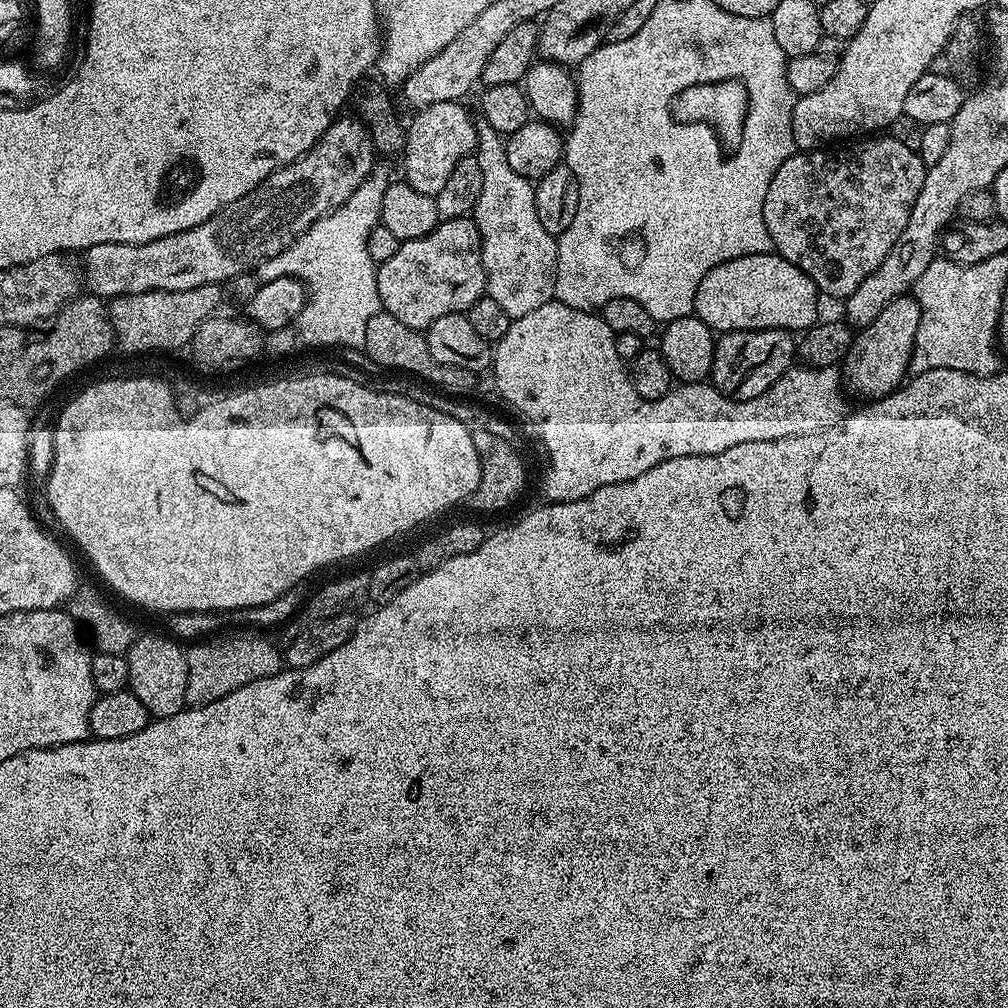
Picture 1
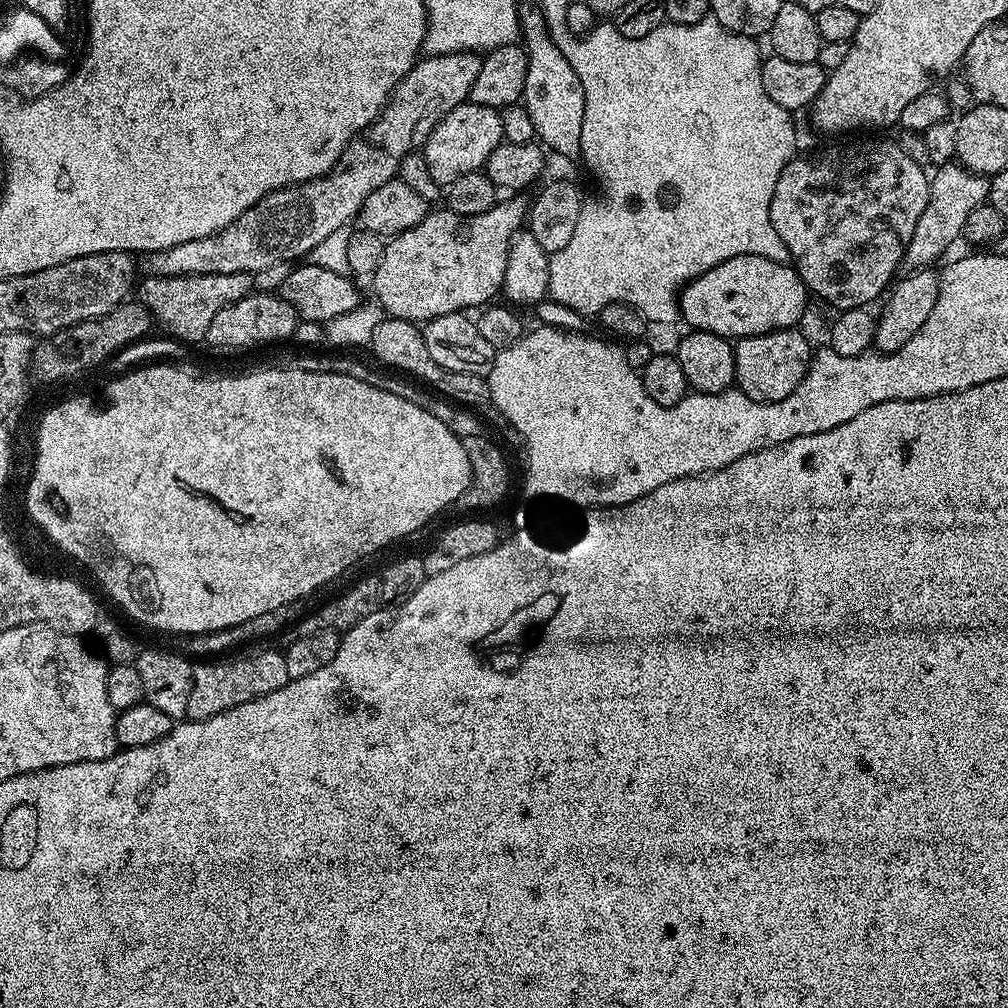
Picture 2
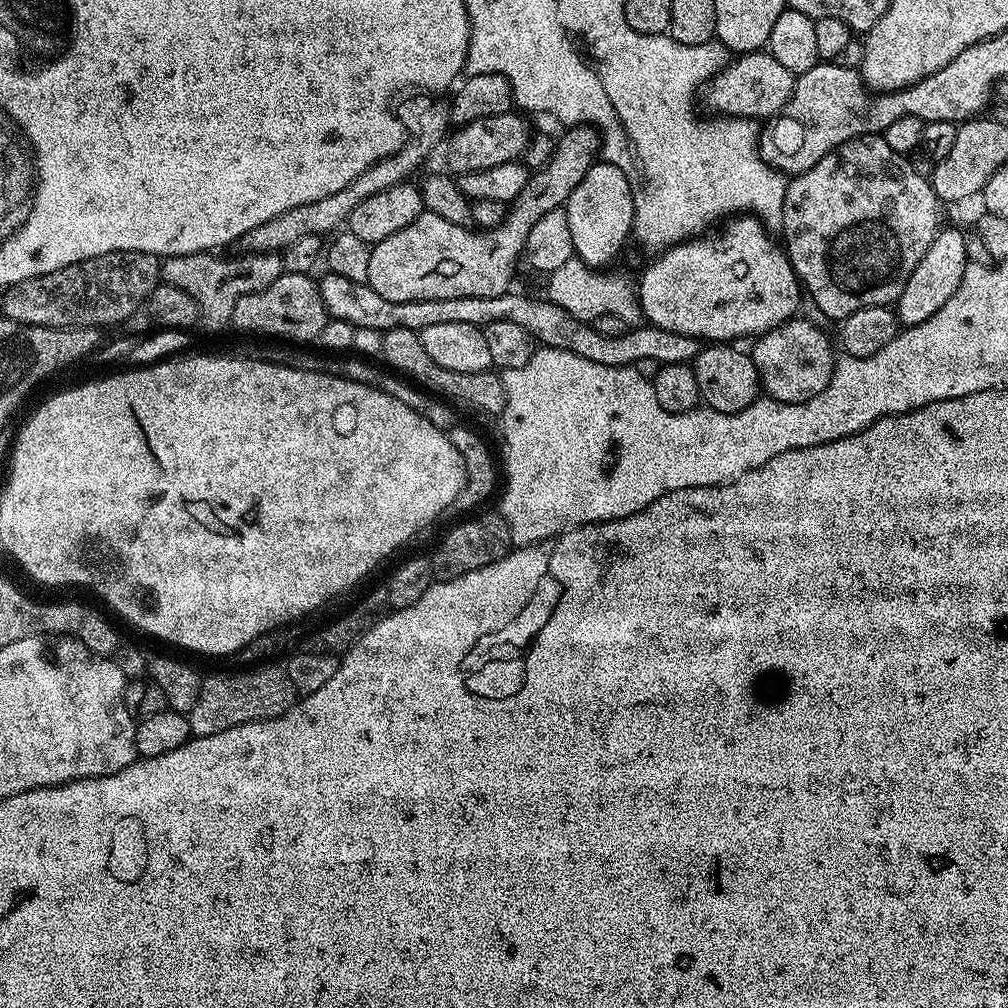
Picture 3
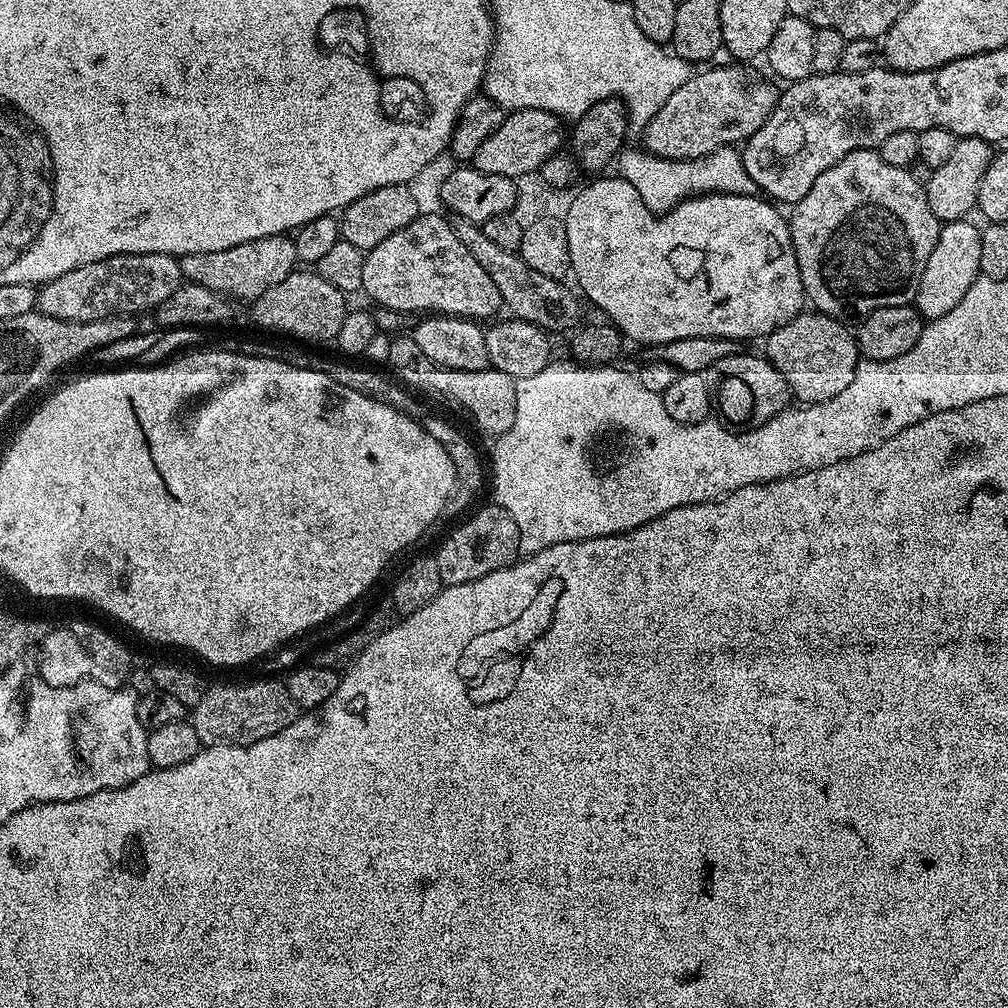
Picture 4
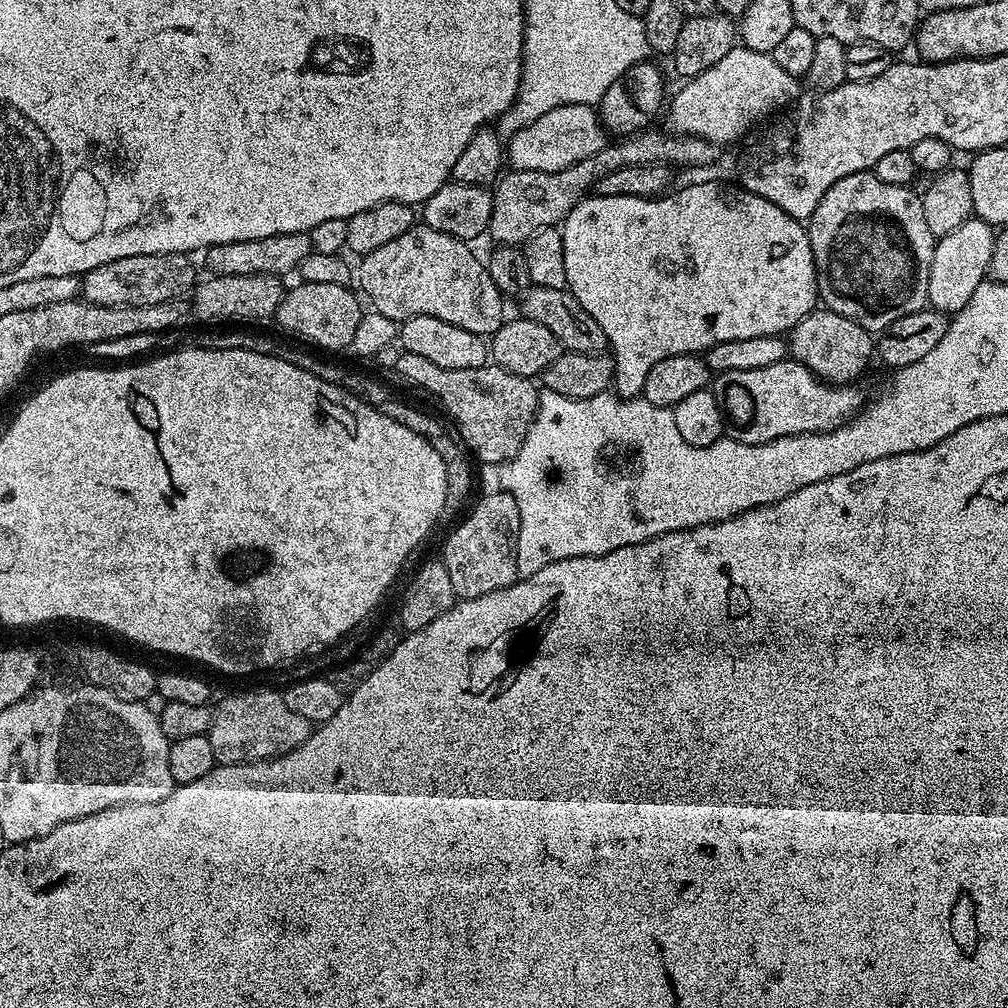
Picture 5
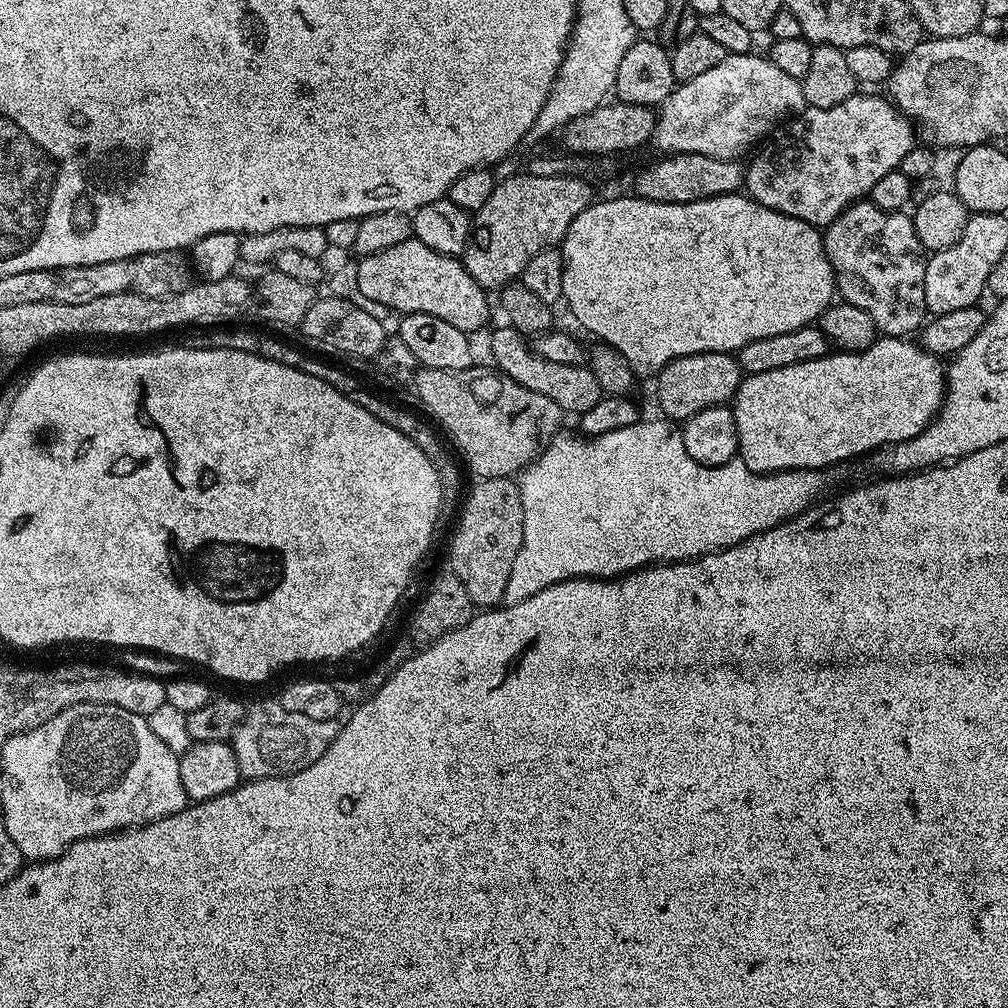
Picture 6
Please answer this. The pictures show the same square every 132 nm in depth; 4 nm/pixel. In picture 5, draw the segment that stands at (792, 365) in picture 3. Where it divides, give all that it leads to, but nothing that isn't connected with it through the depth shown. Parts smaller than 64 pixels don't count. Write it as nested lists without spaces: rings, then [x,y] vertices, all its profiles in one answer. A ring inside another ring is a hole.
[[[823,306],[817,307],[802,322],[792,327],[787,337],[791,359],[806,366],[820,380],[829,384],[852,384],[864,372],[864,367],[874,360],[874,336],[858,322],[842,318]]]

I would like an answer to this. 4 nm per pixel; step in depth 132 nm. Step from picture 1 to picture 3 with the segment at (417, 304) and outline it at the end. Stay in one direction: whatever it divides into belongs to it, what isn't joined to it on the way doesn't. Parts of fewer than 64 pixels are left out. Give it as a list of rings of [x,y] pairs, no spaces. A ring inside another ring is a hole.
[[[578,124],[564,130],[555,141],[546,166],[529,175],[518,198],[508,204],[506,218],[498,226],[477,230],[472,226],[446,222],[425,210],[410,226],[371,245],[368,284],[390,298],[390,302],[418,302],[430,298],[494,298],[509,291],[516,259],[521,259],[530,238],[530,226],[550,210],[568,203],[574,186],[582,182],[586,170],[597,163],[602,152],[602,136],[597,129]]]

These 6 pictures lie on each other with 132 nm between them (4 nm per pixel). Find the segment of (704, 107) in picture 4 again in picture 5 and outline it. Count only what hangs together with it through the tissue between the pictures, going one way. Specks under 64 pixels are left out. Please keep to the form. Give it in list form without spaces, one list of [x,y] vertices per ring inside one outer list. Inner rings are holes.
[[[645,130],[635,133],[631,138],[621,139],[624,140],[621,144],[605,143],[604,148],[598,150],[598,154],[590,154],[590,158],[582,158],[582,162],[574,162],[574,166],[566,166],[566,170],[558,170],[557,172],[505,171],[497,179],[492,192],[492,213],[490,214],[487,235],[493,236],[497,245],[523,245],[524,241],[530,239],[538,230],[557,227],[570,214],[572,207],[595,189],[598,178],[602,178],[607,172],[618,170],[622,166],[634,166],[635,164],[673,166],[672,164],[677,164],[680,168],[704,168],[716,160],[717,145],[704,140],[702,137],[673,135],[664,130],[662,132],[652,131]]]

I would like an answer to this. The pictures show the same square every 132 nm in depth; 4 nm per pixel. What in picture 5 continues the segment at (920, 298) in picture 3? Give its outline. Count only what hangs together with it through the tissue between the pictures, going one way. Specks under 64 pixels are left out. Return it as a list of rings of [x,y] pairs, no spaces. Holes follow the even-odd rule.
[[[970,218],[958,226],[958,230],[950,230],[950,234],[939,237],[936,241],[934,258],[930,262],[930,286],[928,287],[928,304],[937,312],[955,314],[970,302],[970,294],[978,290],[978,286],[988,276],[990,254],[994,250],[996,232],[993,225]]]

